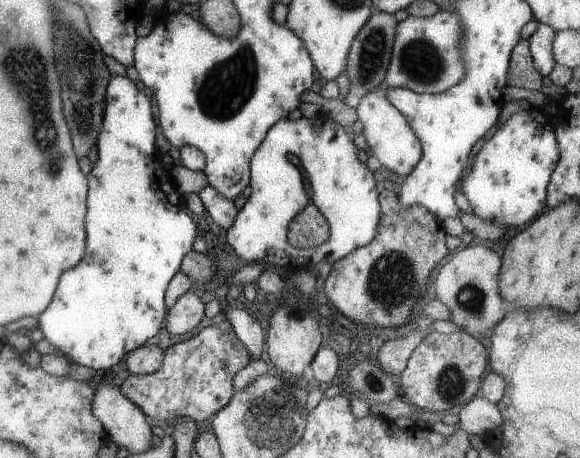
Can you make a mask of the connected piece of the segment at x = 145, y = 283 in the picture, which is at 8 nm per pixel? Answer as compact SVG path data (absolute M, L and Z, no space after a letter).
M113 75L106 88L106 105L104 110L103 124L99 131L99 140L97 140L97 162L92 164L88 178L88 195L86 198L86 247L83 258L72 269L63 272L60 276L56 291L49 306L38 317L38 327L41 328L44 338L49 344L58 350L58 353L67 357L70 363L83 365L84 367L96 370L109 370L115 366L124 356L143 345L149 338L159 333L165 325L168 308L165 306L165 293L169 281L180 270L183 257L192 249L193 242L197 238L197 226L187 214L186 205L183 201L183 196L173 185L171 174L160 163L160 152L155 146L155 136L157 132L155 128L155 120L149 100L149 94L140 86L133 83L130 79L124 76Z

